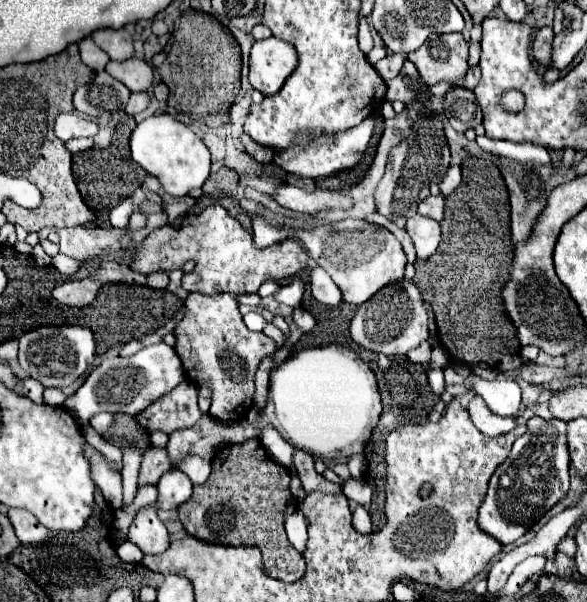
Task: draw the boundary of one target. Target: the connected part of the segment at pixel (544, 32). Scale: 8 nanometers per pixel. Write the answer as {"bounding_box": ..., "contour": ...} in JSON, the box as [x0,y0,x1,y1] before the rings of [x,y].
{"bounding_box":[532,27,554,65],"contour":[[[542,27],[536,31],[534,41],[532,41],[532,55],[538,63],[548,65],[550,63],[550,55],[552,55],[552,37],[554,31],[552,27]]]}

